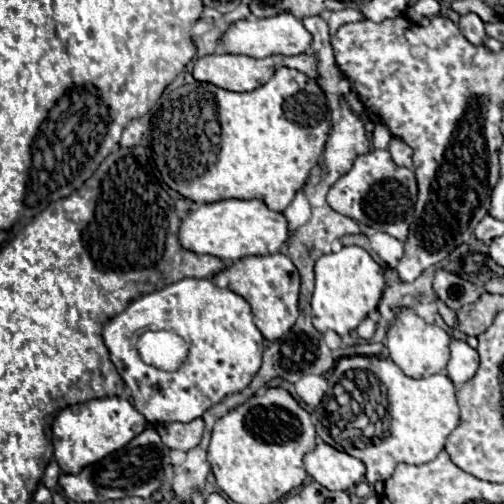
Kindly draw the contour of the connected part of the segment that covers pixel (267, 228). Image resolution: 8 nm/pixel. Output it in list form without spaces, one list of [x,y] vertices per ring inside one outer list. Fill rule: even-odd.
[[[221,200],[193,208],[181,222],[179,240],[183,248],[197,254],[211,254],[225,262],[235,262],[243,256],[279,254],[291,232],[281,212],[267,208],[263,200]]]

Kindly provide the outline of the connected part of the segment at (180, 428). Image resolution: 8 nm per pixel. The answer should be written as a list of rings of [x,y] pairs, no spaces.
[[[195,418],[187,424],[181,422],[169,422],[169,424],[155,424],[155,430],[159,432],[163,444],[167,444],[171,450],[191,450],[201,442],[203,436],[203,420]]]

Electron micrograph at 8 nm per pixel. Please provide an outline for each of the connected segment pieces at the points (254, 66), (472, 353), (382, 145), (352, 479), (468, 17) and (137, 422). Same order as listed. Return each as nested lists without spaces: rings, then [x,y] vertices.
[[[211,54],[211,56],[203,56],[195,60],[193,66],[193,78],[199,82],[209,82],[215,84],[223,90],[231,90],[231,92],[251,92],[259,86],[263,86],[277,68],[287,66],[287,68],[295,68],[303,74],[307,74],[309,78],[317,78],[319,70],[317,70],[317,58],[313,54],[303,54],[303,56],[267,56],[267,58],[249,58],[249,56],[241,56],[241,54]]]
[[[451,340],[451,360],[447,364],[447,376],[455,386],[467,382],[479,368],[479,354],[467,342]]]
[[[376,124],[372,135],[372,145],[374,149],[386,149],[392,136],[388,128],[382,124]]]
[[[317,442],[317,448],[303,458],[307,474],[325,486],[327,490],[351,490],[365,476],[365,464],[347,456],[347,452],[339,452],[325,444]]]
[[[465,14],[465,16],[461,16],[461,20],[459,20],[459,30],[461,30],[461,34],[471,42],[471,44],[485,44],[485,40],[487,40],[487,32],[485,32],[485,26],[483,26],[483,22],[481,22],[481,18],[477,16],[477,14]]]
[[[119,396],[97,398],[97,400],[63,408],[53,420],[51,440],[55,448],[55,462],[59,464],[63,474],[79,474],[85,466],[95,464],[105,456],[109,456],[111,452],[123,448],[129,440],[141,434],[145,426],[147,426],[147,420],[139,412],[135,412],[129,400]]]

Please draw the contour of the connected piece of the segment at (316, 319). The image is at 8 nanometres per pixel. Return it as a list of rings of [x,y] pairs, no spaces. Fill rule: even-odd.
[[[343,246],[339,252],[321,256],[315,264],[315,290],[311,298],[311,320],[315,330],[321,334],[333,330],[339,336],[347,336],[377,310],[383,288],[383,268],[369,256],[367,250],[359,246]]]

